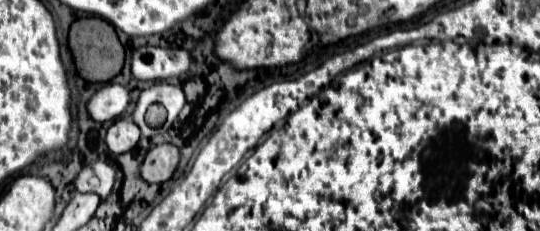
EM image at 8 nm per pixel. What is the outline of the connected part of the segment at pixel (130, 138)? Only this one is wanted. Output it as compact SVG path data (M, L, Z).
M121 118L121 120L115 120L111 124L111 128L107 130L107 146L113 154L123 154L137 146L139 136L141 136L141 132L139 132L137 124Z

